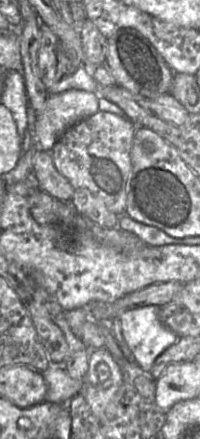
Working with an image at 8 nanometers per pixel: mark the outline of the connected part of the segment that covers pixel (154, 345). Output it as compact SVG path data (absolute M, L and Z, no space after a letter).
M137 306L127 309L119 316L123 338L132 351L134 360L147 372L157 357L179 339L159 320L158 307Z

